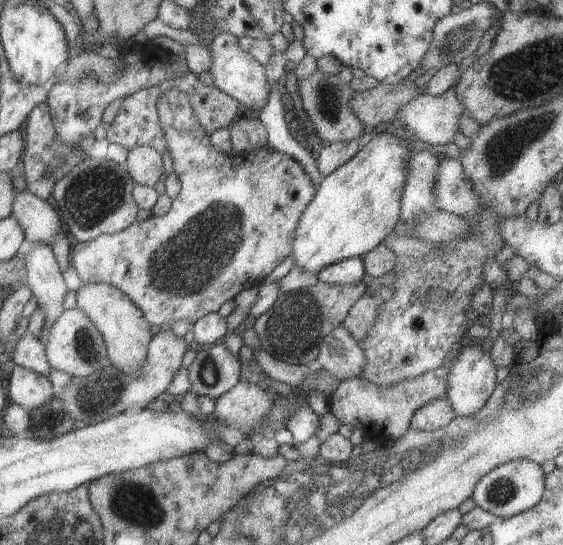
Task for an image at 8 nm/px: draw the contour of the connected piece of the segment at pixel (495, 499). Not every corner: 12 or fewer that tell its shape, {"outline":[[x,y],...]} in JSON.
{"outline":[[512,459],[477,480],[471,497],[507,519],[544,492],[539,464]]}

